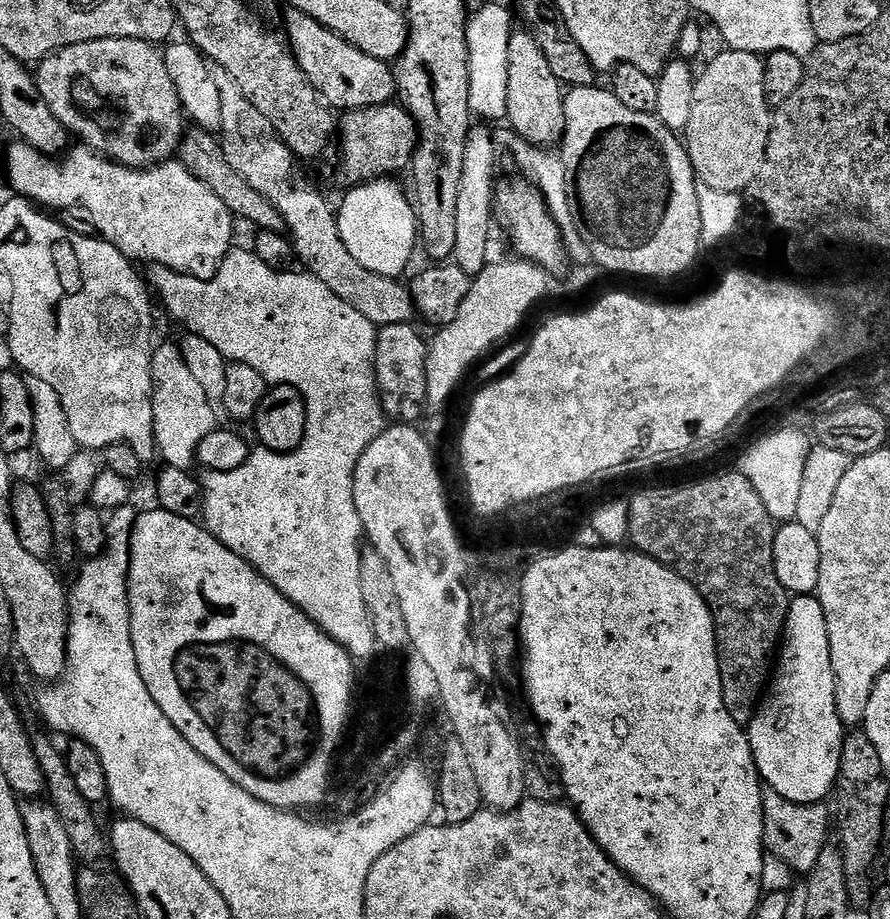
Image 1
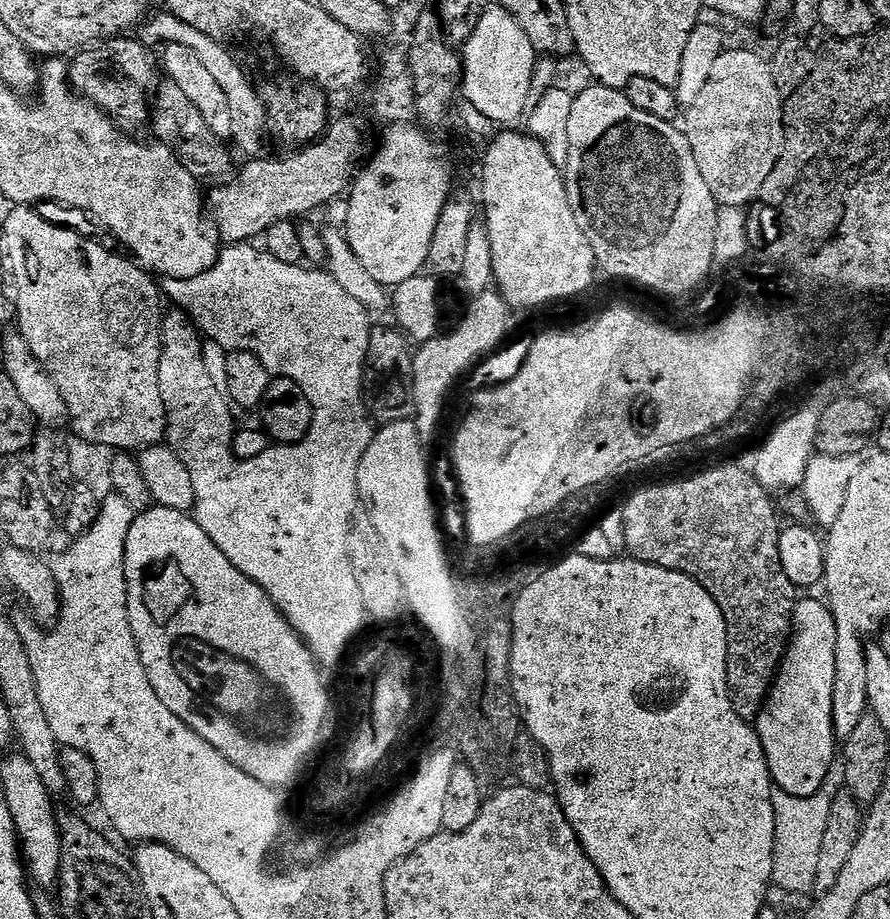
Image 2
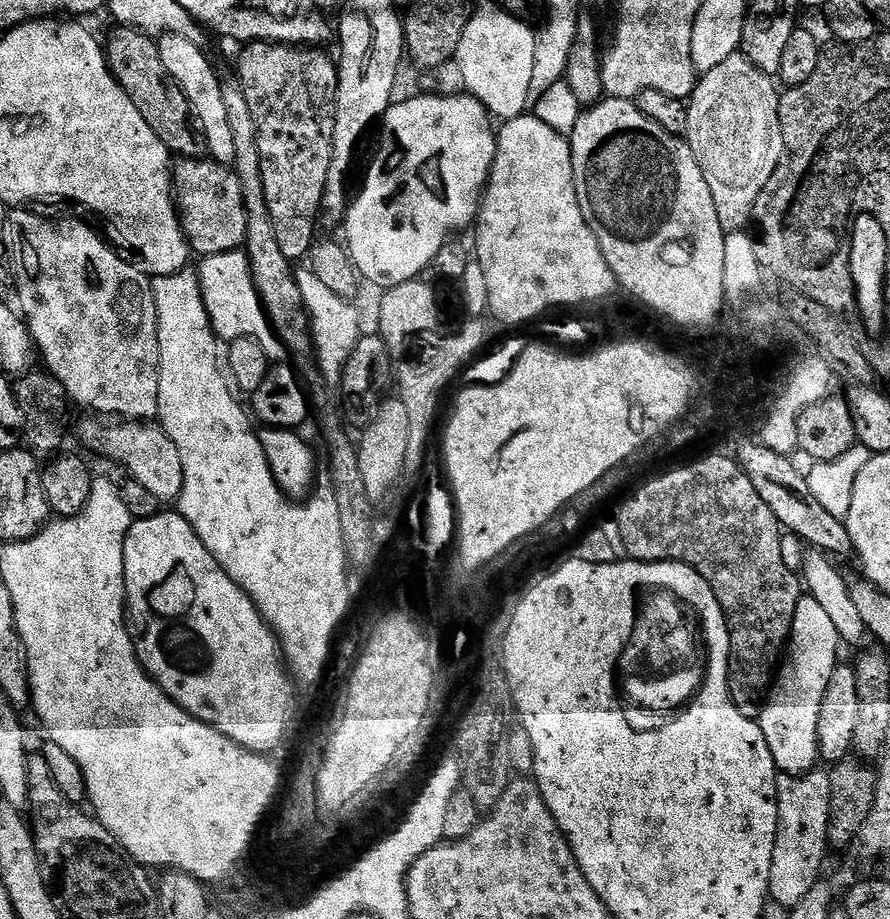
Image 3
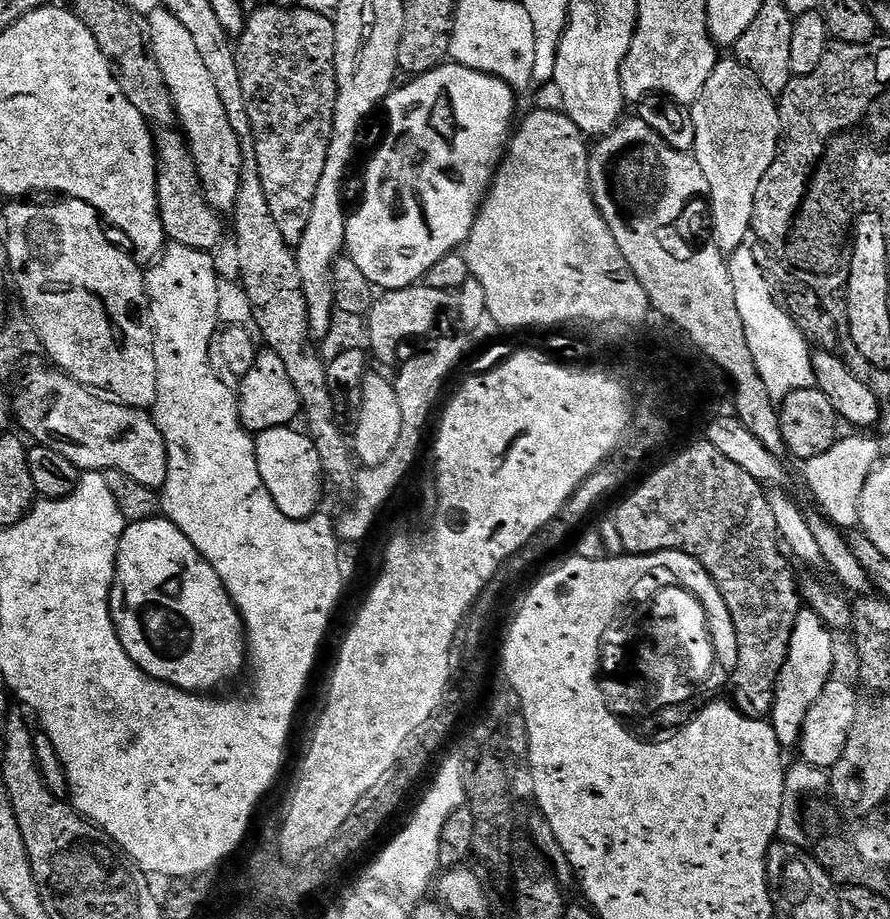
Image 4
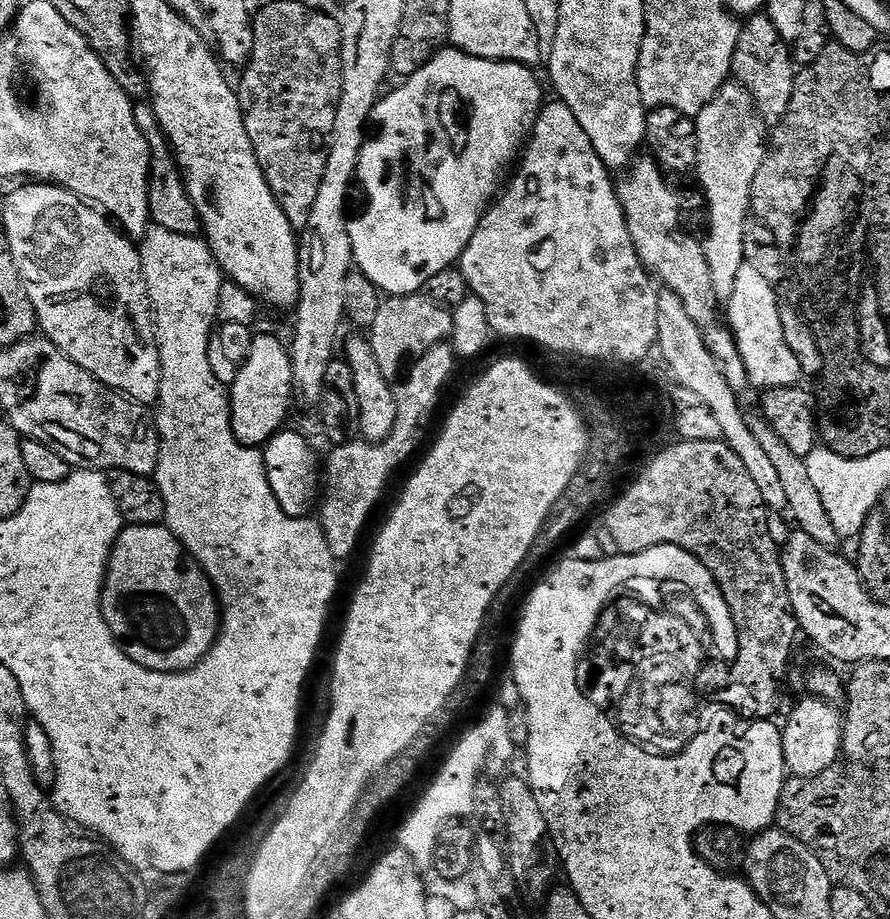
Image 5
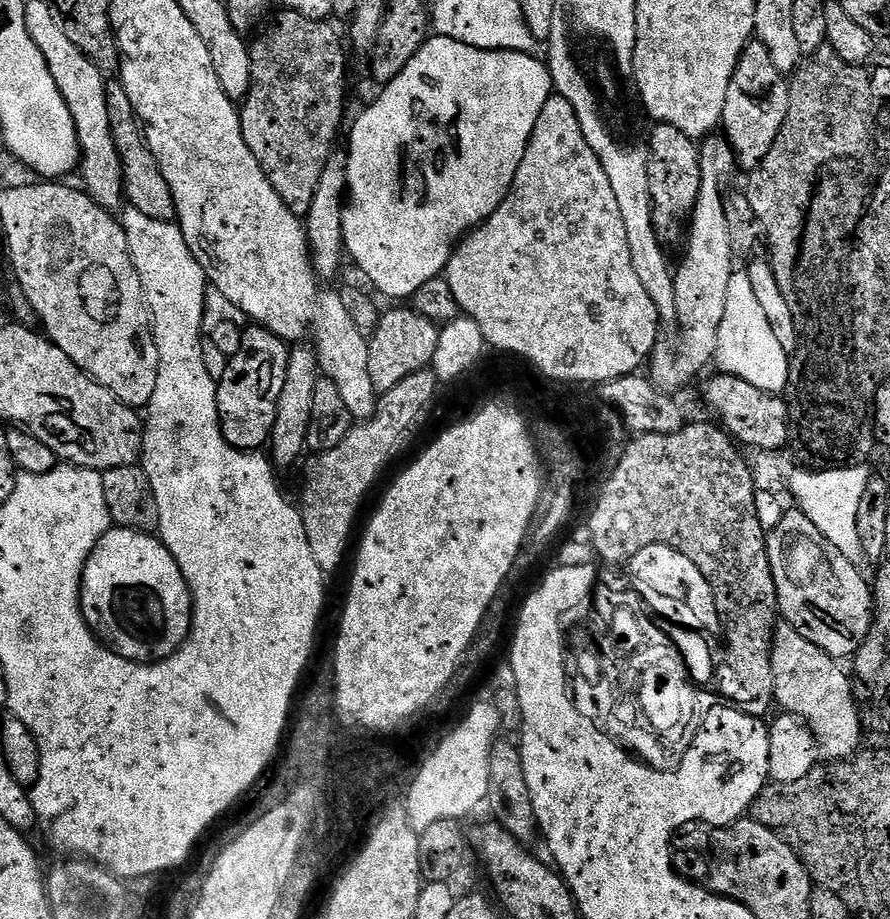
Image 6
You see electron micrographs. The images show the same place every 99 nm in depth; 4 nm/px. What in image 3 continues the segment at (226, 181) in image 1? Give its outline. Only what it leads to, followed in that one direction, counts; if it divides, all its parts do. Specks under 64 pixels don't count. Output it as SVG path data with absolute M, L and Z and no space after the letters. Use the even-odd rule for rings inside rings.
M120 26L115 30L117 32L109 38L108 44L106 40L108 67L112 69L113 78L126 90L126 94L130 94L130 102L138 106L138 114L146 118L150 130L162 138L169 152L180 158L203 157L206 145L194 127L192 107L188 105L186 94L182 94L178 82L174 82L170 70L166 70L162 63L159 43L137 28Z

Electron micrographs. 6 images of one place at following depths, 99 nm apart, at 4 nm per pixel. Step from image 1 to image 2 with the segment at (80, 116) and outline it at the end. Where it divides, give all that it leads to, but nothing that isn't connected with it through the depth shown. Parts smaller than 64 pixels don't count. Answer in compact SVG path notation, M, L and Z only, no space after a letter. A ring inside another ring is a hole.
M108 38L95 46L88 46L70 64L70 84L79 95L97 104L121 128L136 130L149 123L150 101L158 83L158 56L139 39Z

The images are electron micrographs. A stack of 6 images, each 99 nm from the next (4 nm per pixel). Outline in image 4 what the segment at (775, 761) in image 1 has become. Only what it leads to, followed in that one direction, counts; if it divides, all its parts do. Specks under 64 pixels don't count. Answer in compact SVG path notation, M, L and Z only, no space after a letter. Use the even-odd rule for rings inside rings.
M801 607L794 622L794 634L790 634L790 650L786 654L786 662L778 674L770 713L774 734L785 749L795 749L799 745L802 726L806 722L806 714L810 714L810 706L818 702L818 694L822 694L829 680L833 679L832 663L836 660L836 652L832 649L832 636L833 629L824 624L812 608Z

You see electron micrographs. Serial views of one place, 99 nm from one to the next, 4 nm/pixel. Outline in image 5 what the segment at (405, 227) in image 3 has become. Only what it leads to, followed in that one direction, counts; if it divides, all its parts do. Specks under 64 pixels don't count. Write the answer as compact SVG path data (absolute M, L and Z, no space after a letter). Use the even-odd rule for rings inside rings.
M445 47L436 53L422 70L407 77L401 88L396 88L392 93L381 95L372 110L371 119L380 127L380 133L369 139L360 152L359 179L364 179L364 192L368 195L368 209L357 220L349 223L350 242L352 243L352 258L355 267L364 274L366 279L376 284L381 293L388 296L415 296L434 278L441 270L453 267L466 250L470 238L474 238L474 230L478 230L480 220L488 211L497 195L496 184L503 185L514 161L521 155L526 141L529 139L532 128L536 124L536 117L545 103L546 97L540 89L540 80L535 76L533 69L526 64L515 64L509 60L487 60L461 52L459 48Z

